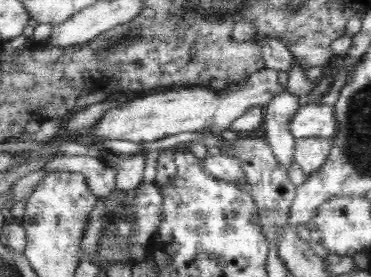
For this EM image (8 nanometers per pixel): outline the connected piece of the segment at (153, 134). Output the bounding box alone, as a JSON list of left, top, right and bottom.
[91,68,284,142]

